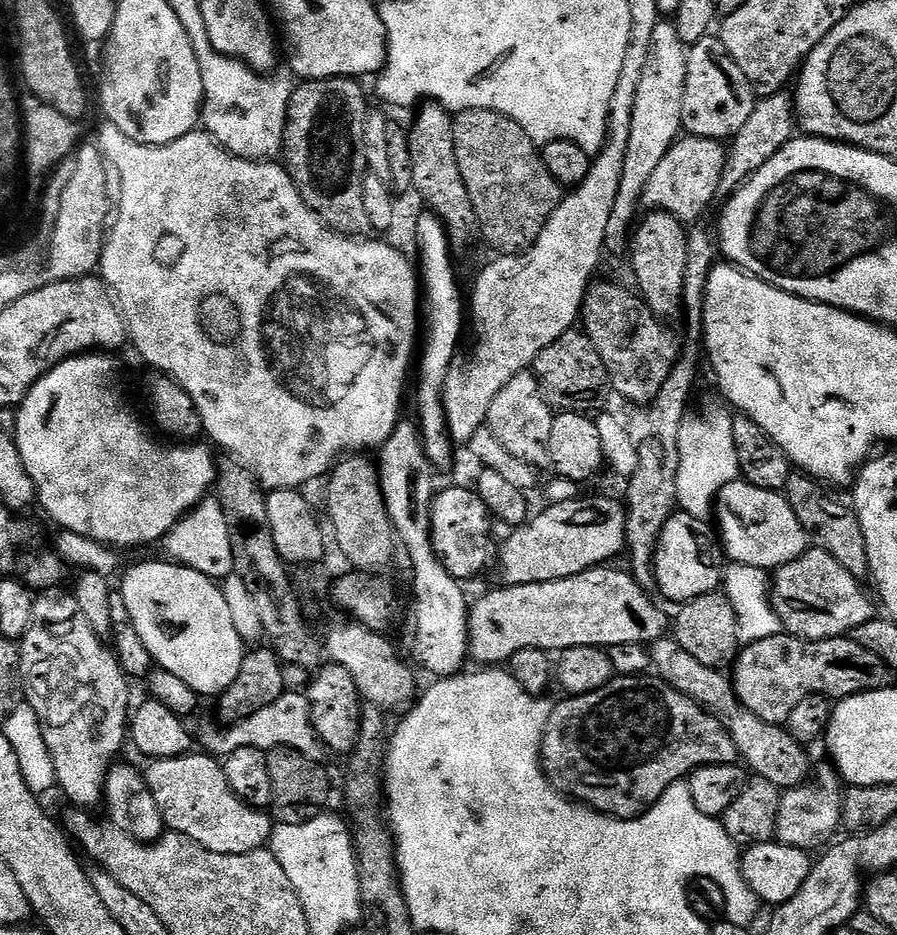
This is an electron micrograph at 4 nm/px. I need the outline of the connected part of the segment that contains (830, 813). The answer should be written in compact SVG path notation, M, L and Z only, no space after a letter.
M826 762L821 766L816 781L814 780L815 776L811 782L787 789L781 795L775 835L775 839L779 843L800 848L809 854L815 853L815 848L821 847L820 849L823 849L833 843L834 837L832 835L838 830L841 831L844 818L845 789L842 787L840 773L831 763Z

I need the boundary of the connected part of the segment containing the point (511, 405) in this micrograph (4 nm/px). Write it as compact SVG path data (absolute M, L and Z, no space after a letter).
M525 370L519 372L494 398L490 406L487 427L492 433L524 464L530 464L537 470L543 470L550 464L550 430L554 430L556 416L554 409L548 402L548 397L544 395L544 390L540 386L540 380L535 371Z

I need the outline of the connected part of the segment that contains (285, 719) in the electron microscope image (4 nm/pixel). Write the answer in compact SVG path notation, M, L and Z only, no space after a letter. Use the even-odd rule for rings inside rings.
M285 691L284 695L278 698L278 702L250 714L250 718L242 718L229 723L227 727L221 726L219 723L216 724L201 726L198 744L204 747L201 749L205 753L217 758L229 756L234 754L234 750L243 748L257 748L267 753L274 748L293 748L302 754L315 757L316 751L322 748L320 736L312 725L312 706L308 703L307 695L303 691ZM219 726L228 729L219 728Z

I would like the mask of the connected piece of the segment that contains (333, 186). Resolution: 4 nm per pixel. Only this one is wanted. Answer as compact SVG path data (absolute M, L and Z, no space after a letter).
M335 76L329 80L306 80L293 91L288 103L288 121L284 131L282 160L296 189L306 202L334 232L344 236L364 238L373 231L370 217L366 214L363 198L364 178L369 174L364 153L364 123L370 111L368 96L359 79L350 76Z

